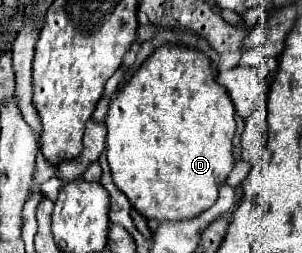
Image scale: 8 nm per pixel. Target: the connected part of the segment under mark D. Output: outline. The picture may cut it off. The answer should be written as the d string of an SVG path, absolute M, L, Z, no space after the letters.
M160 46L140 70L124 84L106 114L106 158L114 184L126 194L132 208L146 220L190 220L208 210L220 184L228 178L232 158L232 138L236 132L234 104L216 82L210 60L186 46Z

